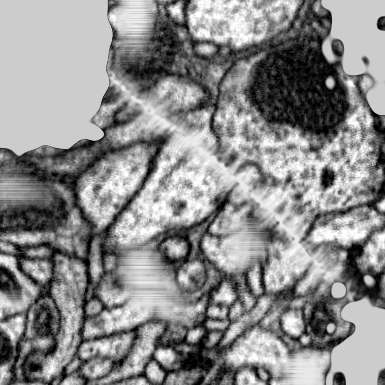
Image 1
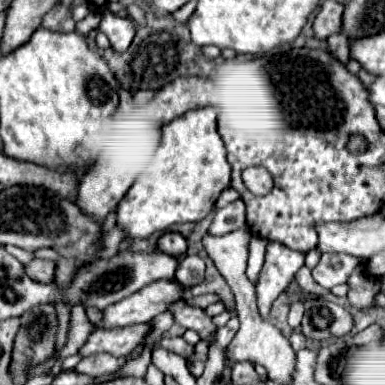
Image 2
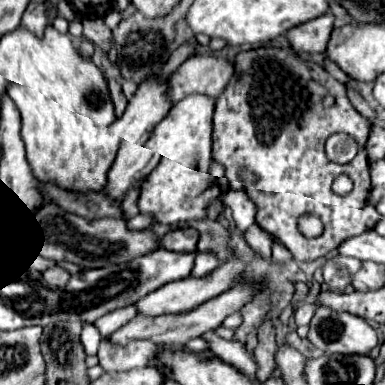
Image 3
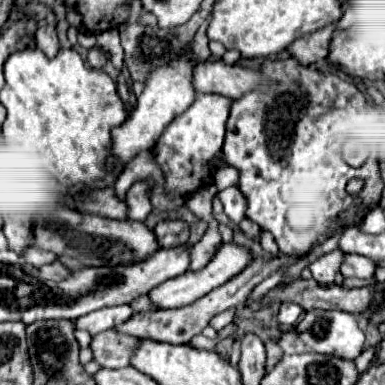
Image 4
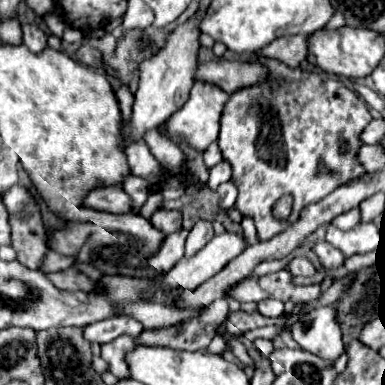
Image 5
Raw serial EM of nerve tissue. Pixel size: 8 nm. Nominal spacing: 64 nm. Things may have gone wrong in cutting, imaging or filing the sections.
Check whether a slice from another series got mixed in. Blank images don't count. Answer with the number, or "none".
none

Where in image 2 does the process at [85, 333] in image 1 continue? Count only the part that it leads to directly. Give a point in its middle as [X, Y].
[140, 309]

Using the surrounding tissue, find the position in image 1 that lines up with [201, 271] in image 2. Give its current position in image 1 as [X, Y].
[202, 273]

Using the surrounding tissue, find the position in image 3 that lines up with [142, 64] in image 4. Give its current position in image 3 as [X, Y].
[131, 61]

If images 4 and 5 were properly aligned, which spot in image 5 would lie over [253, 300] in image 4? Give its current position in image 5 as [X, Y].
[240, 293]

